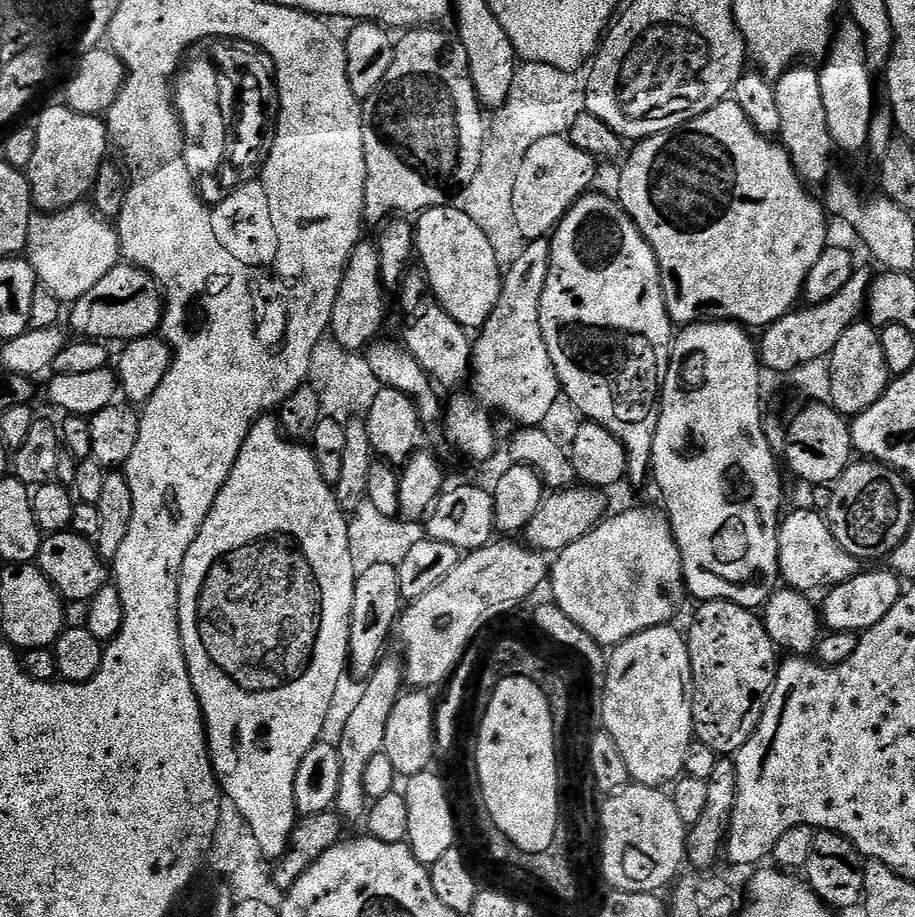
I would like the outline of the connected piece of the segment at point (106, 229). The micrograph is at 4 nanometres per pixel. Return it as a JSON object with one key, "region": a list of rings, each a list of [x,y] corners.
{"region":[[[87,203],[30,218],[26,259],[37,281],[61,302],[74,302],[121,263],[120,234]]]}

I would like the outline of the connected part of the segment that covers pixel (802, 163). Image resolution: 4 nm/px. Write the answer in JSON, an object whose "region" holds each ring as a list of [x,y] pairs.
{"region":[[[800,62],[788,69],[774,80],[778,98],[778,114],[782,121],[779,143],[792,160],[792,165],[800,173],[805,185],[823,185],[829,179],[828,171],[832,168],[832,142],[829,123],[826,118],[825,103],[822,102],[819,71],[814,67],[807,68],[807,63]]]}

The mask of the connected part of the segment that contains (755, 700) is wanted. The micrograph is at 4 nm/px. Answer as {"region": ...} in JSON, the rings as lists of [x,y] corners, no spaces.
{"region":[[[709,600],[699,605],[692,625],[686,628],[690,670],[692,671],[692,731],[699,743],[710,746],[721,757],[740,752],[758,730],[764,717],[772,687],[776,684],[778,645],[764,629],[763,619],[753,609],[743,608],[728,600]]]}

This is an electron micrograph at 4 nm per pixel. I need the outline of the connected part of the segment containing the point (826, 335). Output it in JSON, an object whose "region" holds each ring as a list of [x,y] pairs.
{"region":[[[857,267],[852,273],[850,282],[821,304],[808,304],[797,307],[786,313],[778,322],[769,324],[758,336],[758,355],[760,363],[772,372],[792,373],[796,367],[805,366],[816,359],[831,357],[838,338],[846,334],[850,325],[857,323],[865,315],[868,303],[868,292],[872,288],[874,272],[868,268]]]}

